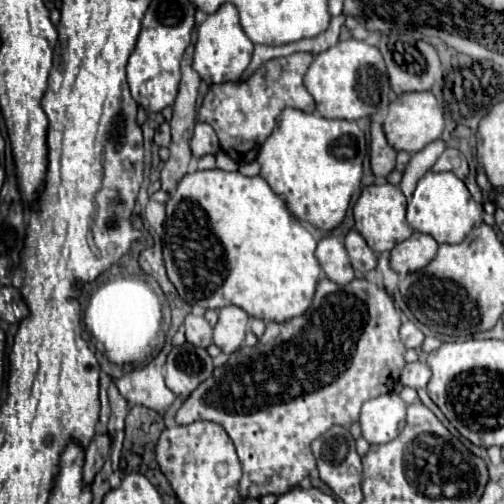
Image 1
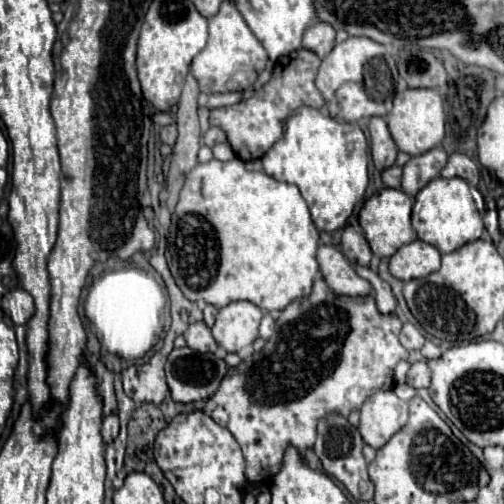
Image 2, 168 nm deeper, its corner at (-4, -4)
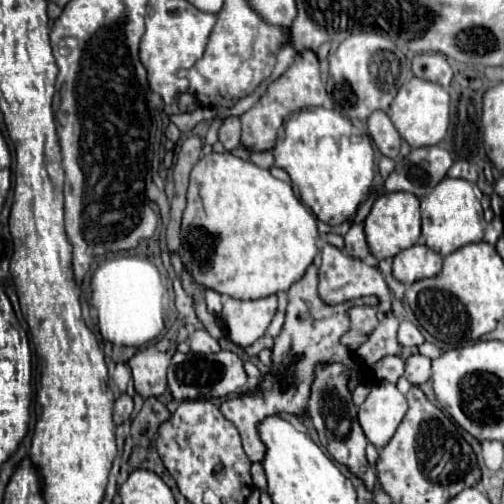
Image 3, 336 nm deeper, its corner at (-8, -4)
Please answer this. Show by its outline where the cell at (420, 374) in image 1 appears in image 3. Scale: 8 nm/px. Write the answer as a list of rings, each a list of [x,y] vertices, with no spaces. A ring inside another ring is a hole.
[[[410,355],[406,359],[406,371],[404,371],[404,377],[412,383],[412,385],[422,385],[426,383],[430,377],[432,377],[432,371],[430,371],[430,359],[424,357],[424,355]]]

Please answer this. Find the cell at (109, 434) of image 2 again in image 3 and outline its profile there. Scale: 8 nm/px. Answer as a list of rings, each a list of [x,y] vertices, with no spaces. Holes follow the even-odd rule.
[[[122,393],[118,399],[116,399],[116,405],[114,405],[114,423],[120,425],[122,421],[130,419],[132,415],[132,407],[134,407],[134,401],[128,393]]]

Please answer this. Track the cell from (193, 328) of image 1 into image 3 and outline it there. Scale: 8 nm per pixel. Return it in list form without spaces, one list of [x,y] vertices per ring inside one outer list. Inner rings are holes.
[[[200,329],[200,331],[194,331],[190,337],[188,337],[188,345],[194,353],[202,353],[202,355],[208,355],[208,353],[218,353],[220,351],[220,345],[214,337],[210,337],[208,331]]]

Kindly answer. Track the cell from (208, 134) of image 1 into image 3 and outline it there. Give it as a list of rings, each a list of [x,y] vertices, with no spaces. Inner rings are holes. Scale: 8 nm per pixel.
[[[238,117],[226,119],[226,121],[222,123],[220,131],[218,131],[218,137],[220,137],[222,145],[224,145],[228,151],[240,147],[240,145],[242,145],[242,143],[240,143],[240,119],[238,119]]]

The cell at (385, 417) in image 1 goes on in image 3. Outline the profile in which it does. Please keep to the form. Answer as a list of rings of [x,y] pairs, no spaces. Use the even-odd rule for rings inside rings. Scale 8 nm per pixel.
[[[380,381],[370,387],[366,401],[358,407],[358,421],[372,445],[386,445],[406,411],[406,397],[396,389],[396,385]]]

